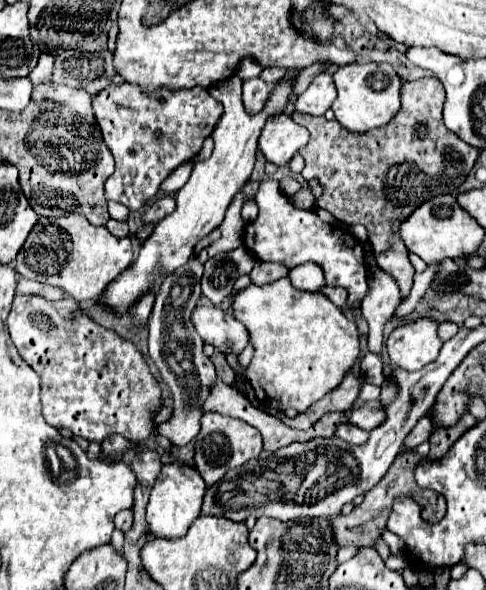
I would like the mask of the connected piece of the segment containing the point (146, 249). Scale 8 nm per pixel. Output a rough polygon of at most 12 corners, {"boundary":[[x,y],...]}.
{"boundary":[[289,70],[249,114],[237,74],[209,88],[225,108],[137,262],[105,290],[123,314],[221,224],[253,172],[267,118],[285,112]]}

